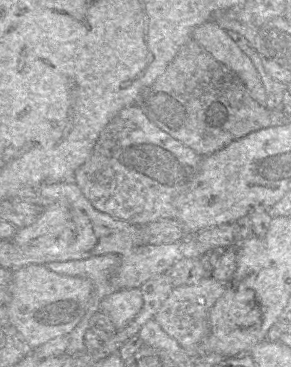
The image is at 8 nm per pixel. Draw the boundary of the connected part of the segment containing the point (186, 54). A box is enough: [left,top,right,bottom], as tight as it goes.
[138,38,271,156]

